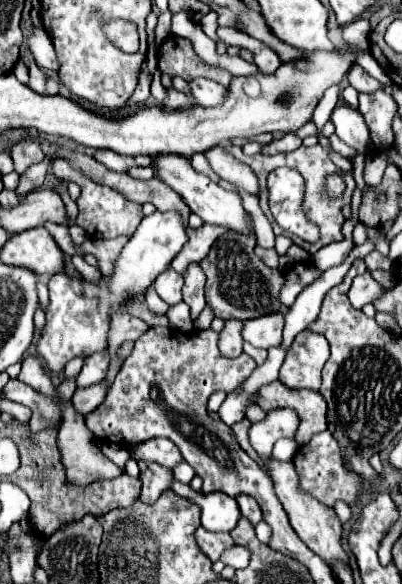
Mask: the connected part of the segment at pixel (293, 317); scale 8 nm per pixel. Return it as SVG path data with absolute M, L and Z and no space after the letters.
M368 239L364 245L354 247L348 257L336 265L330 267L328 271L324 271L312 285L308 285L308 289L304 289L304 293L300 293L300 297L296 299L296 303L292 305L292 309L286 311L286 327L284 327L284 345L290 345L294 341L294 337L306 329L306 325L310 325L314 321L314 317L320 313L320 305L324 295L342 281L342 277L348 273L348 269L352 267L354 259L364 259L370 251L374 249L374 243Z

